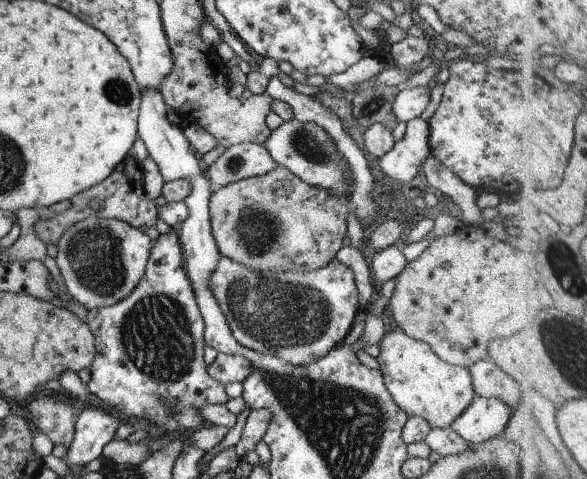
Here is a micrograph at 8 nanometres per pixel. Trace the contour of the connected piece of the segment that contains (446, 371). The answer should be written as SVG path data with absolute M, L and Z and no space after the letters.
M397 328L393 332L384 333L382 339L376 345L379 346L379 353L376 357L377 369L382 375L384 386L390 393L394 404L400 410L403 410L407 417L423 418L429 424L430 429L448 428L476 395L466 368L440 360L425 342L410 338L401 329Z

